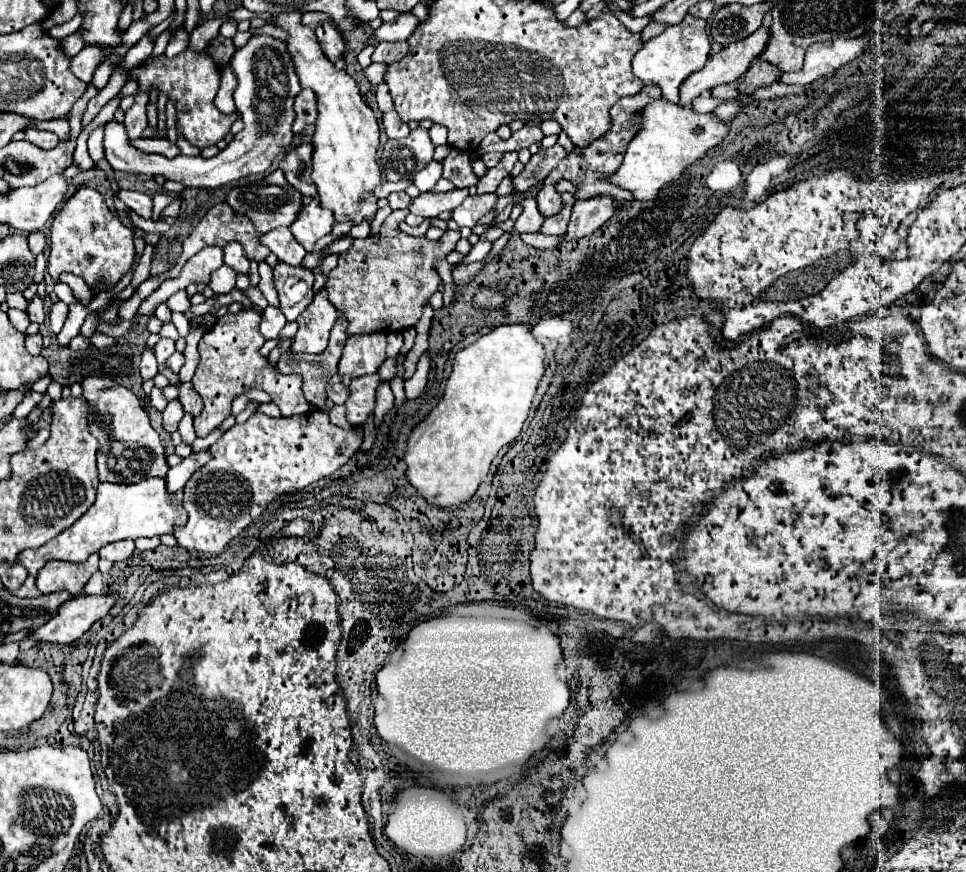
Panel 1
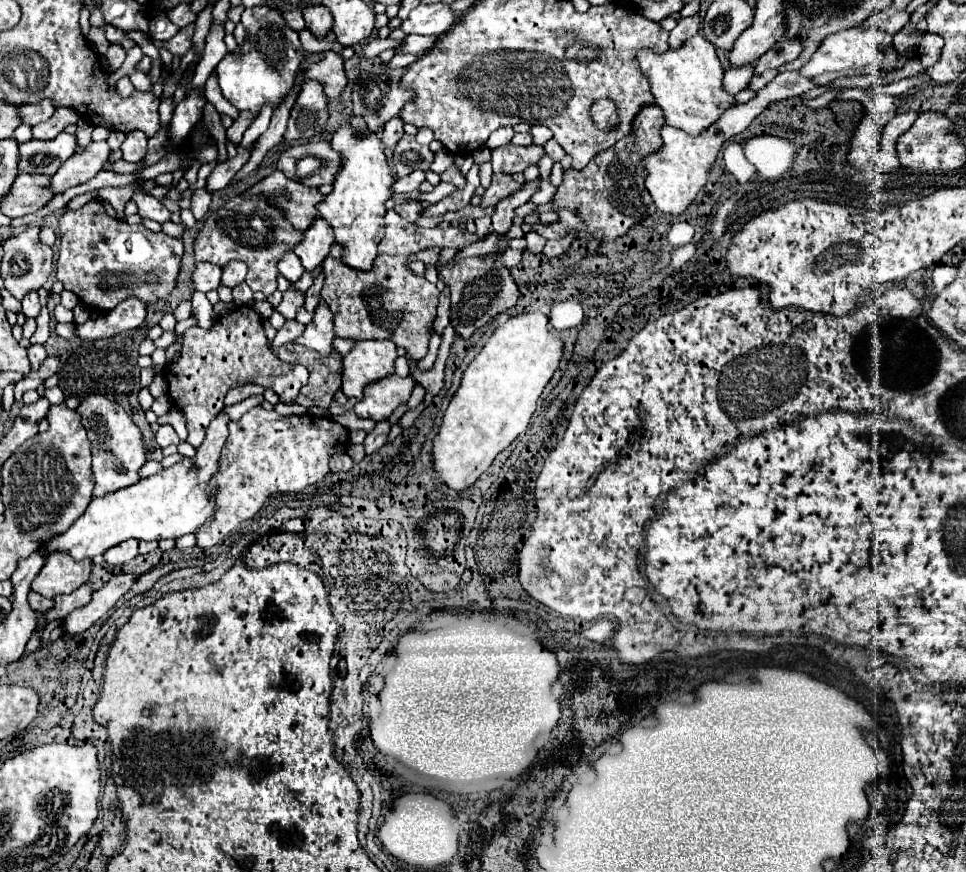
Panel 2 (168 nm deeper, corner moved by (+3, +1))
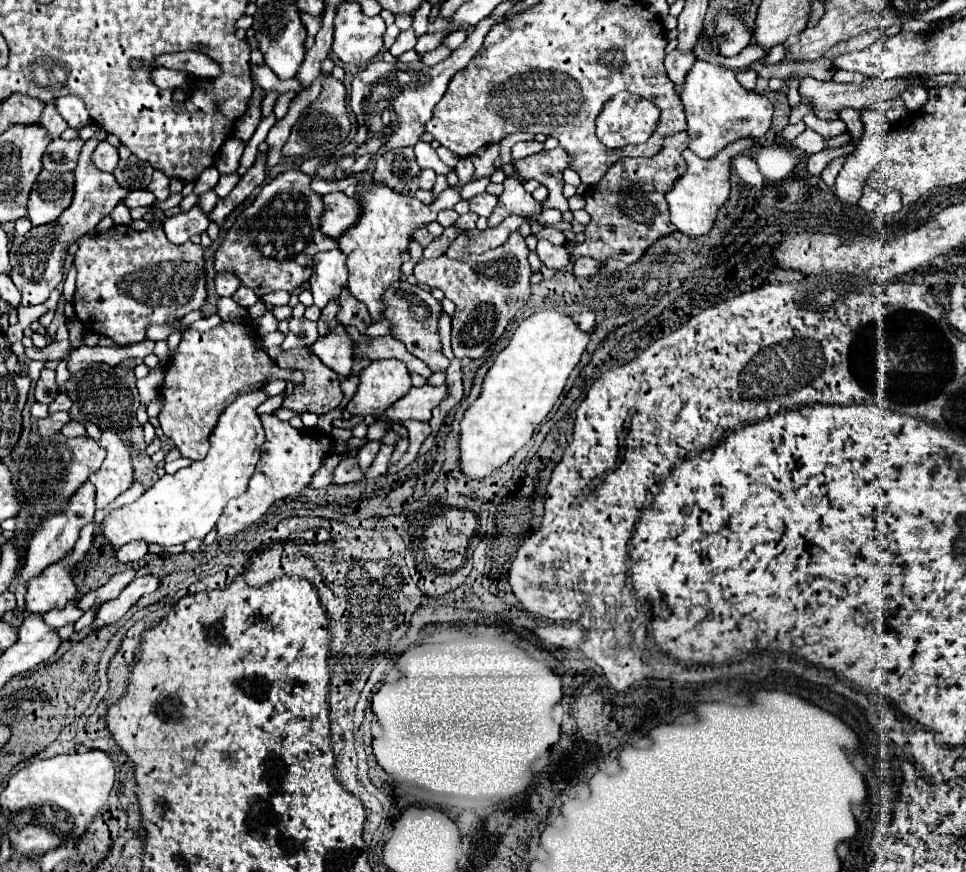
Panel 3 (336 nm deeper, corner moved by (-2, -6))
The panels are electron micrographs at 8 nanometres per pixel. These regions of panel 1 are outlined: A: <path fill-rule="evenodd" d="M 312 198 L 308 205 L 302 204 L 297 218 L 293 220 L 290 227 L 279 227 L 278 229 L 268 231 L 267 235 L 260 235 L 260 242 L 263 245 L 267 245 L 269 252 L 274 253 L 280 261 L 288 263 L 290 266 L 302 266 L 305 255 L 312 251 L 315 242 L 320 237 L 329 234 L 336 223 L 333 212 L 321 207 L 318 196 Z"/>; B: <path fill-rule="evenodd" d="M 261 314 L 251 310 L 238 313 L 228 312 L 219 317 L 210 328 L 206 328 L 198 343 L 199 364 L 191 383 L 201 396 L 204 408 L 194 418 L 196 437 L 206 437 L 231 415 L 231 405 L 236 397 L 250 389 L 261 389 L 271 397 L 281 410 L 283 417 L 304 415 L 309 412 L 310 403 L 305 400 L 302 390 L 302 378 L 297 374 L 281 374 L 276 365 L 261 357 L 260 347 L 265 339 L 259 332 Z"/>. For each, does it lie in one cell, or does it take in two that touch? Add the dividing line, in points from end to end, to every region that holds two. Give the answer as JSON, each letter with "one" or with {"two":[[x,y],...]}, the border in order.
{"A":{"two":[[290,227],[289,230],[292,236],[307,252]]},"B":"one"}

